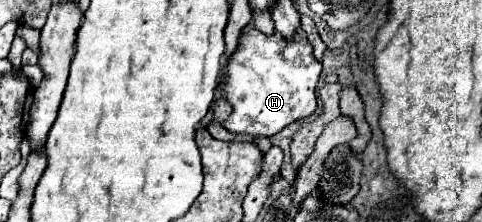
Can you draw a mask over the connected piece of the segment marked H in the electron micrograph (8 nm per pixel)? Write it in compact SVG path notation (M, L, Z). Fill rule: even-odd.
M251 26L245 30L237 52L227 64L227 76L217 86L215 98L227 98L233 106L233 114L225 122L227 130L253 138L269 138L285 126L315 114L319 108L317 84L321 80L321 64L313 58L313 48L301 28L293 42L283 42L277 32L265 36Z

